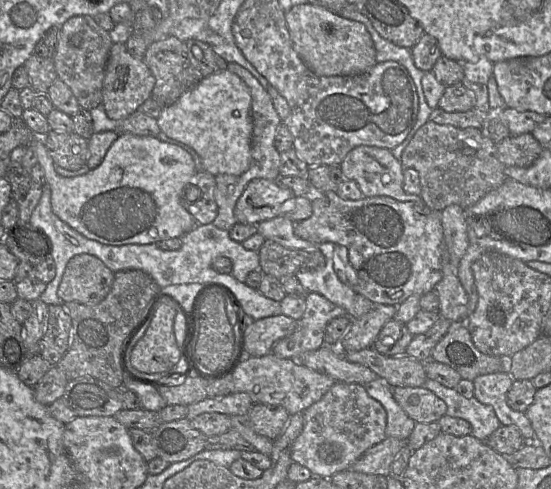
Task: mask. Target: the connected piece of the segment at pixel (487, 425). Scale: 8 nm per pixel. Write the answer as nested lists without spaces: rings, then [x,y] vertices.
[[[429,378],[423,387],[432,391],[446,403],[447,415],[468,421],[472,428],[471,435],[481,441],[486,441],[502,425],[493,407],[482,404],[475,397],[465,398],[455,388],[445,387]]]

